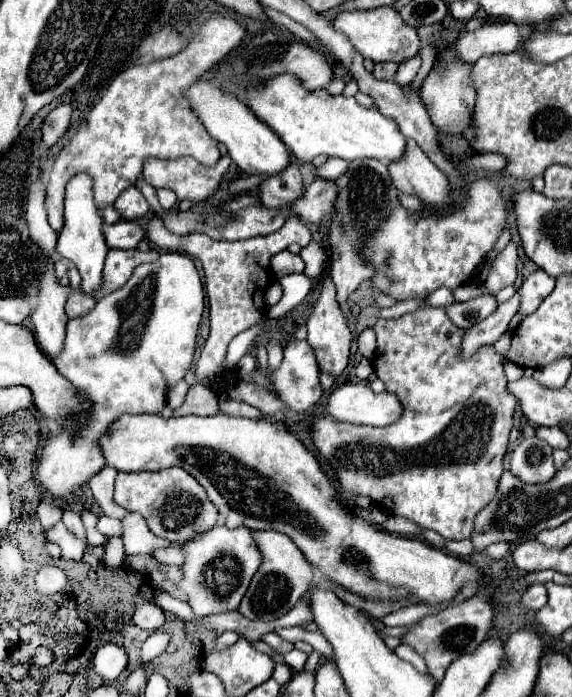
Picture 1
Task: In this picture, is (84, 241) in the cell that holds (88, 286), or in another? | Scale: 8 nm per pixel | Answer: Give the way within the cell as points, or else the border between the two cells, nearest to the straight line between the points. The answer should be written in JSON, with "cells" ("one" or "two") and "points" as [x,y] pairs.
{"cells":"one","points":[[94,272]]}

